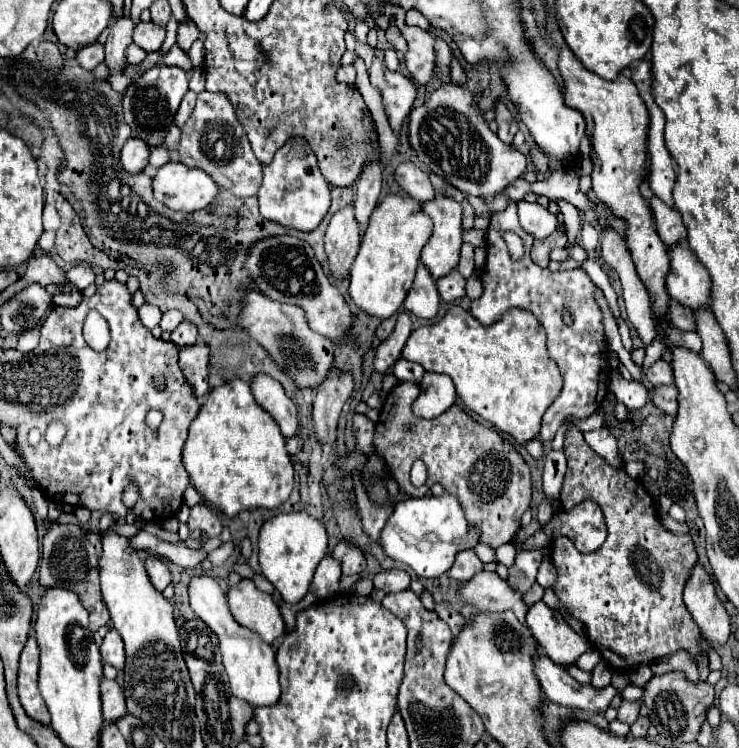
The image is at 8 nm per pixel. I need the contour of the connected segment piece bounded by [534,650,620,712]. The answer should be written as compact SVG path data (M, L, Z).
M540 650L534 652L534 672L542 686L542 692L556 704L566 708L582 708L590 712L602 712L608 708L610 700L620 694L614 686L604 690L594 690L590 684L576 682L562 666L550 662Z

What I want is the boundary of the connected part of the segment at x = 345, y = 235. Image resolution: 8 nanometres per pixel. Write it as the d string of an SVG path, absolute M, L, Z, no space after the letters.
M346 206L330 218L324 236L324 250L328 258L328 270L334 280L348 280L350 266L358 254L360 238L358 224L354 220L354 208Z

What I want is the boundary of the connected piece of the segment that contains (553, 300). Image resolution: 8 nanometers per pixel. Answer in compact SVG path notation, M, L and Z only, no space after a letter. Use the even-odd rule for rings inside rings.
M510 202L508 208L496 216L492 216L492 224L486 234L486 266L482 270L482 284L484 294L478 300L472 300L472 316L480 320L484 326L492 326L506 310L510 308L522 308L532 312L540 324L544 326L548 334L548 352L550 358L558 364L562 376L564 376L564 388L560 396L550 404L542 418L542 430L540 440L552 440L560 422L566 416L576 418L588 418L592 412L596 412L608 394L608 370L602 372L602 348L604 348L604 328L602 328L602 314L598 304L594 302L592 290L594 282L588 278L582 270L564 270L564 272L552 272L548 268L540 268L530 258L534 238L526 234L518 224L516 214L516 202ZM504 232L520 232L520 238L524 242L524 256L520 260L512 260L506 242L502 240ZM562 310L570 310L574 316L574 324L566 326L562 322Z

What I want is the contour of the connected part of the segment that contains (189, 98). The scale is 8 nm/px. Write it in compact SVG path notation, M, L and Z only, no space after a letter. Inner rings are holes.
M188 90L188 94L182 98L180 102L180 108L178 108L178 114L176 114L176 124L182 128L184 122L188 120L188 116L192 114L192 108L196 104L196 94L192 90Z

